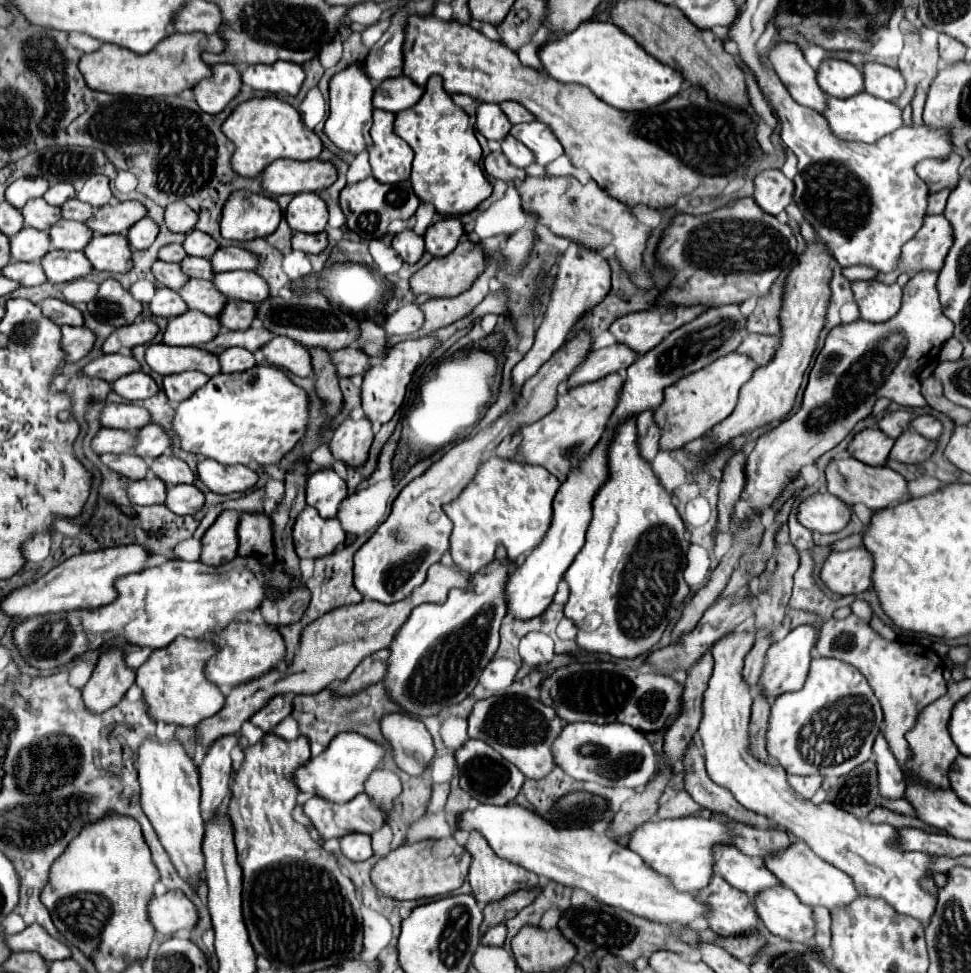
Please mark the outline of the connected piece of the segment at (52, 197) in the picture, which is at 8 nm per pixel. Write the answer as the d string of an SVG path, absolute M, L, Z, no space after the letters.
M61 182L61 184L55 184L55 186L49 188L49 192L45 194L45 202L51 204L51 206L61 206L65 200L75 198L75 196L77 196L77 192L75 192L73 184Z

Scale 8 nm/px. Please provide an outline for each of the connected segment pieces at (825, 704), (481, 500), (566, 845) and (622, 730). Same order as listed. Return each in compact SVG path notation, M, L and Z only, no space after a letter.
M813 658L807 680L799 692L789 692L779 696L771 704L771 716L769 716L769 730L767 730L767 752L771 758L777 760L779 766L785 768L787 774L799 774L799 776L843 776L849 774L857 764L863 764L871 758L871 746L879 734L883 722L881 706L857 668L833 660L833 658Z
M497 456L485 460L473 482L453 502L443 506L453 522L449 550L453 562L465 572L477 572L493 562L497 544L507 548L509 558L521 560L543 540L551 524L551 504L557 488L557 478L541 466Z
M479 804L457 818L457 830L479 832L485 836L493 852L511 864L535 872L537 876L545 876L557 884L581 888L597 900L631 914L679 926L689 924L695 918L703 918L705 914L705 906L697 902L693 894L677 892L665 876L649 870L635 852L607 834L597 834L593 828L555 828L549 820L543 820L533 810L517 804Z
M573 722L561 730L551 748L555 766L559 766L565 774L583 782L597 782L601 786L643 788L657 770L655 752L649 740L643 732L637 732L627 724Z

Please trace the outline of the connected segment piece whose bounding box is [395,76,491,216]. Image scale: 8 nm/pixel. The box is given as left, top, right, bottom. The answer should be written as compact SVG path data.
M441 76L429 78L425 94L413 108L397 112L395 132L415 150L411 172L413 192L419 200L433 204L439 214L467 214L491 194L491 184L479 166L481 146L475 138L475 130L467 112L461 110L445 92Z

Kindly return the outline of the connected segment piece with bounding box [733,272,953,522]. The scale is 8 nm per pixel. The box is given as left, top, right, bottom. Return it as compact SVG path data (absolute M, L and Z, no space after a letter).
M917 272L903 288L903 304L901 310L887 322L875 324L867 320L855 320L851 324L839 324L835 326L825 340L823 350L819 352L815 366L809 372L809 382L803 392L801 408L791 414L789 418L781 420L775 428L765 432L757 442L751 454L747 456L747 486L745 486L745 498L741 498L735 506L733 520L743 522L753 516L753 512L761 512L763 508L771 506L773 500L783 492L783 488L795 478L799 468L805 464L813 464L821 454L835 448L851 430L853 426L867 418L873 410L873 404L879 396L897 402L901 406L927 406L925 398L919 392L919 380L915 372L931 359L937 359L943 342L947 342L953 336L953 322L943 314L941 302L937 300L937 272Z

